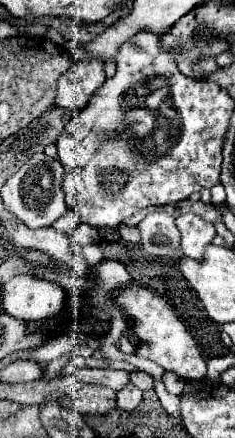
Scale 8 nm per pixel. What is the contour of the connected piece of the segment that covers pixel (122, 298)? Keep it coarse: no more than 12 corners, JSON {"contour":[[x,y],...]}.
{"contour":[[117,293],[137,355],[185,381],[205,377],[195,339],[163,297]]}

